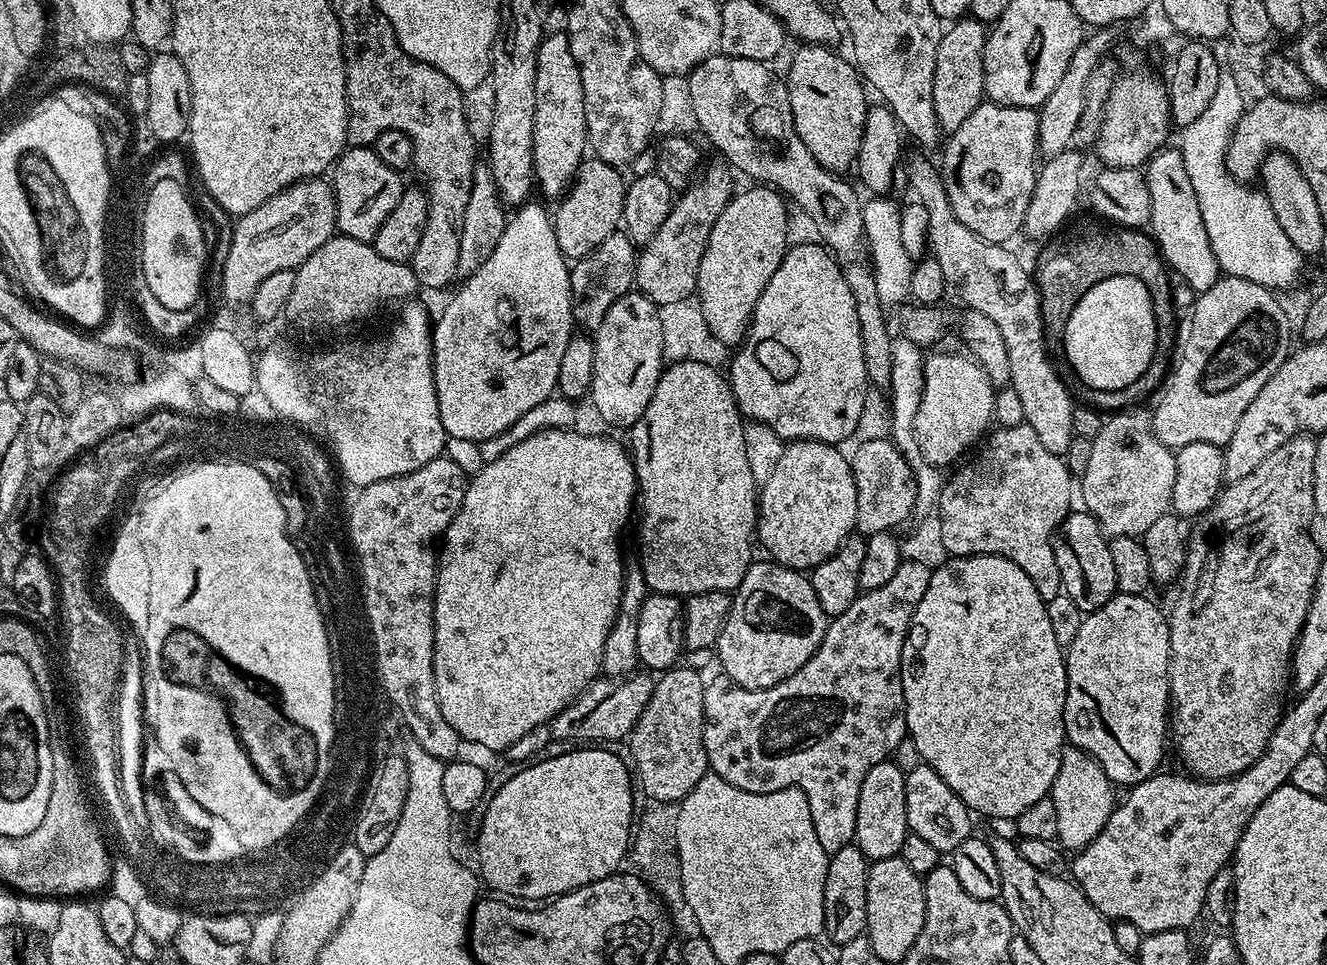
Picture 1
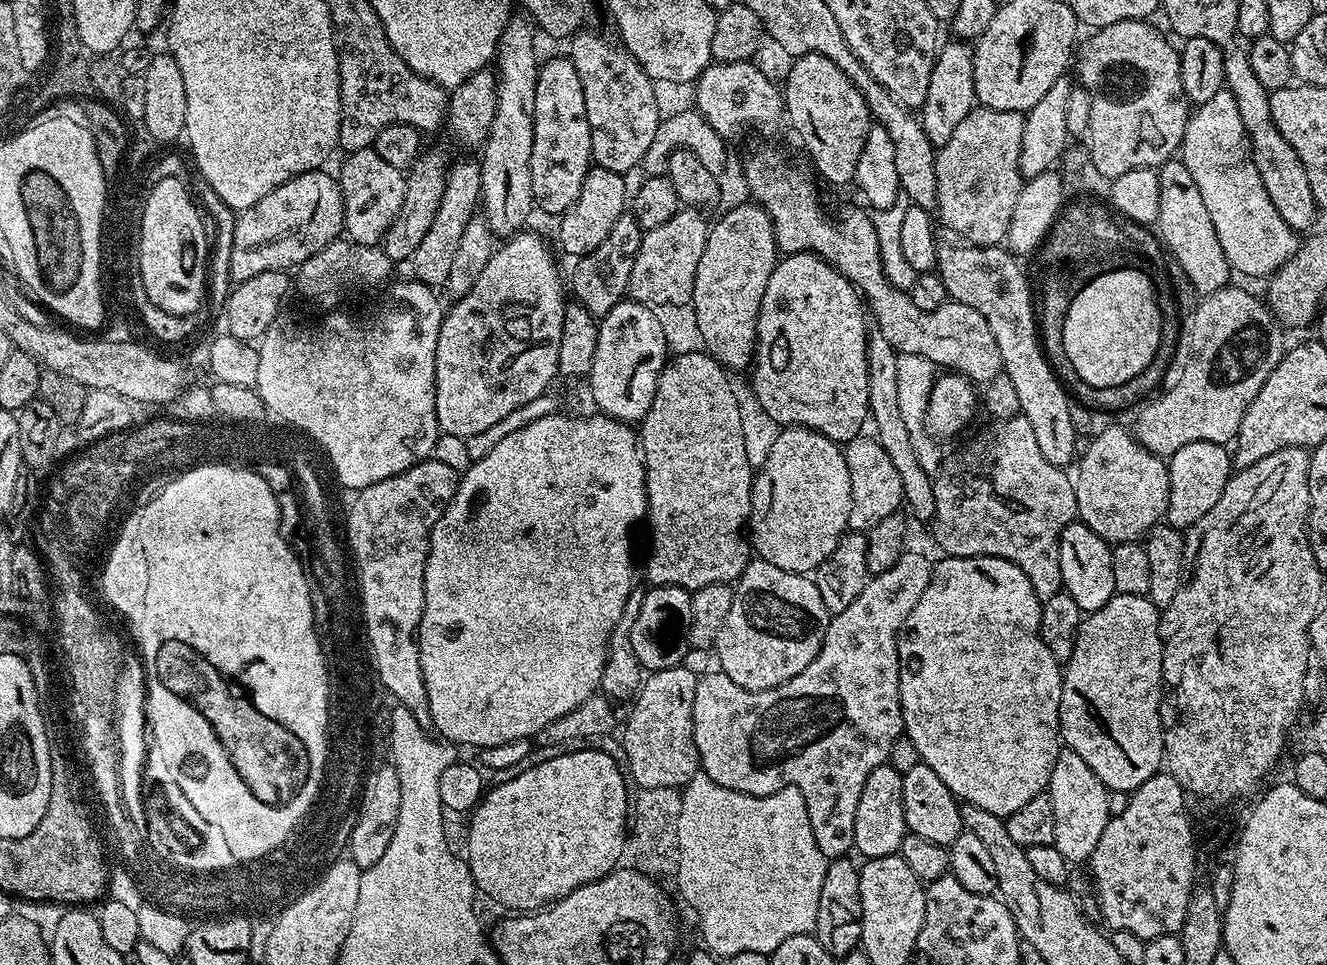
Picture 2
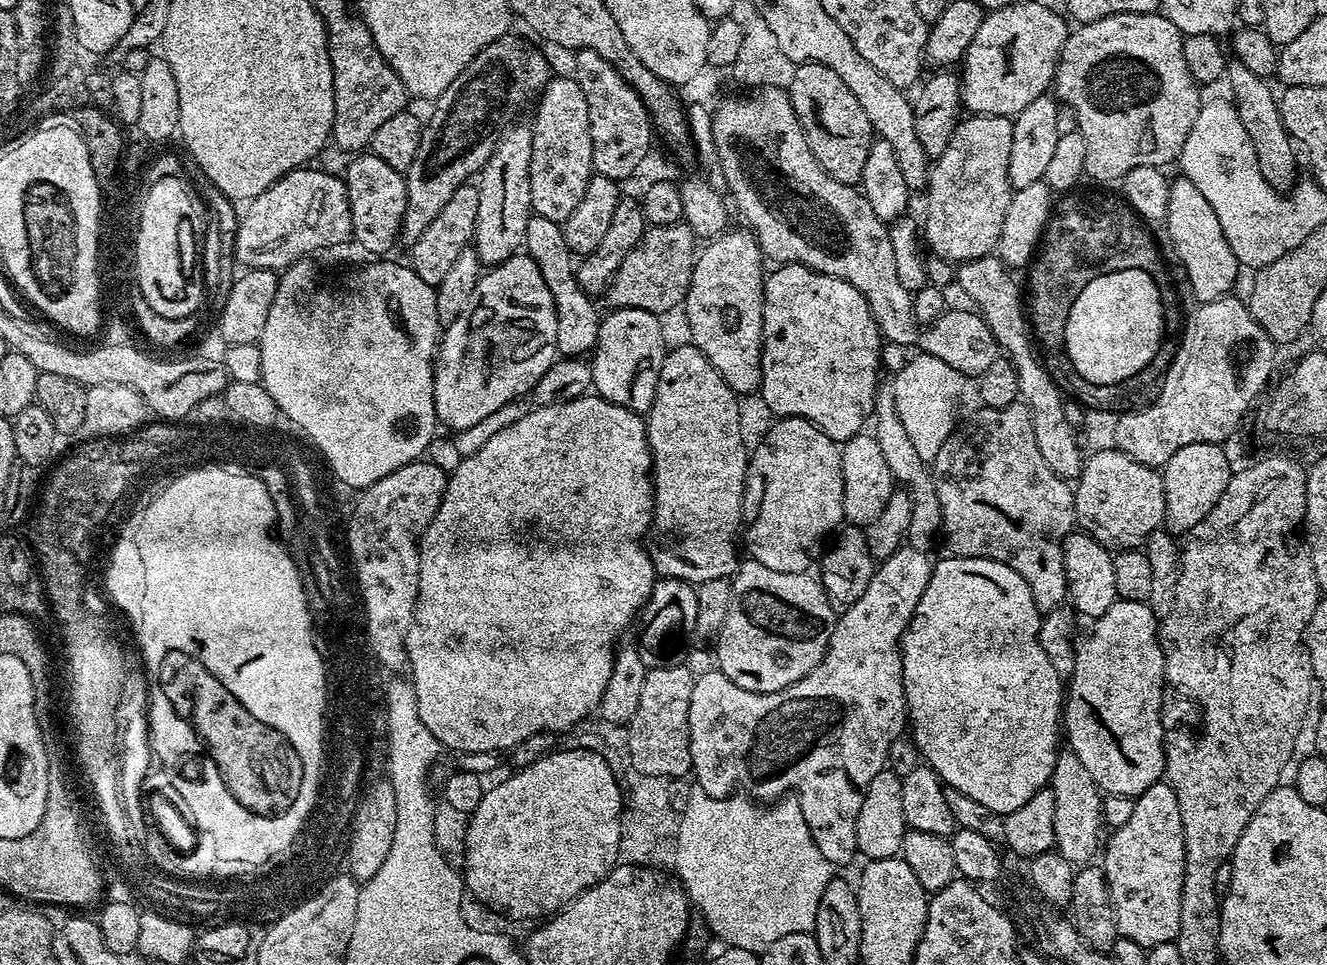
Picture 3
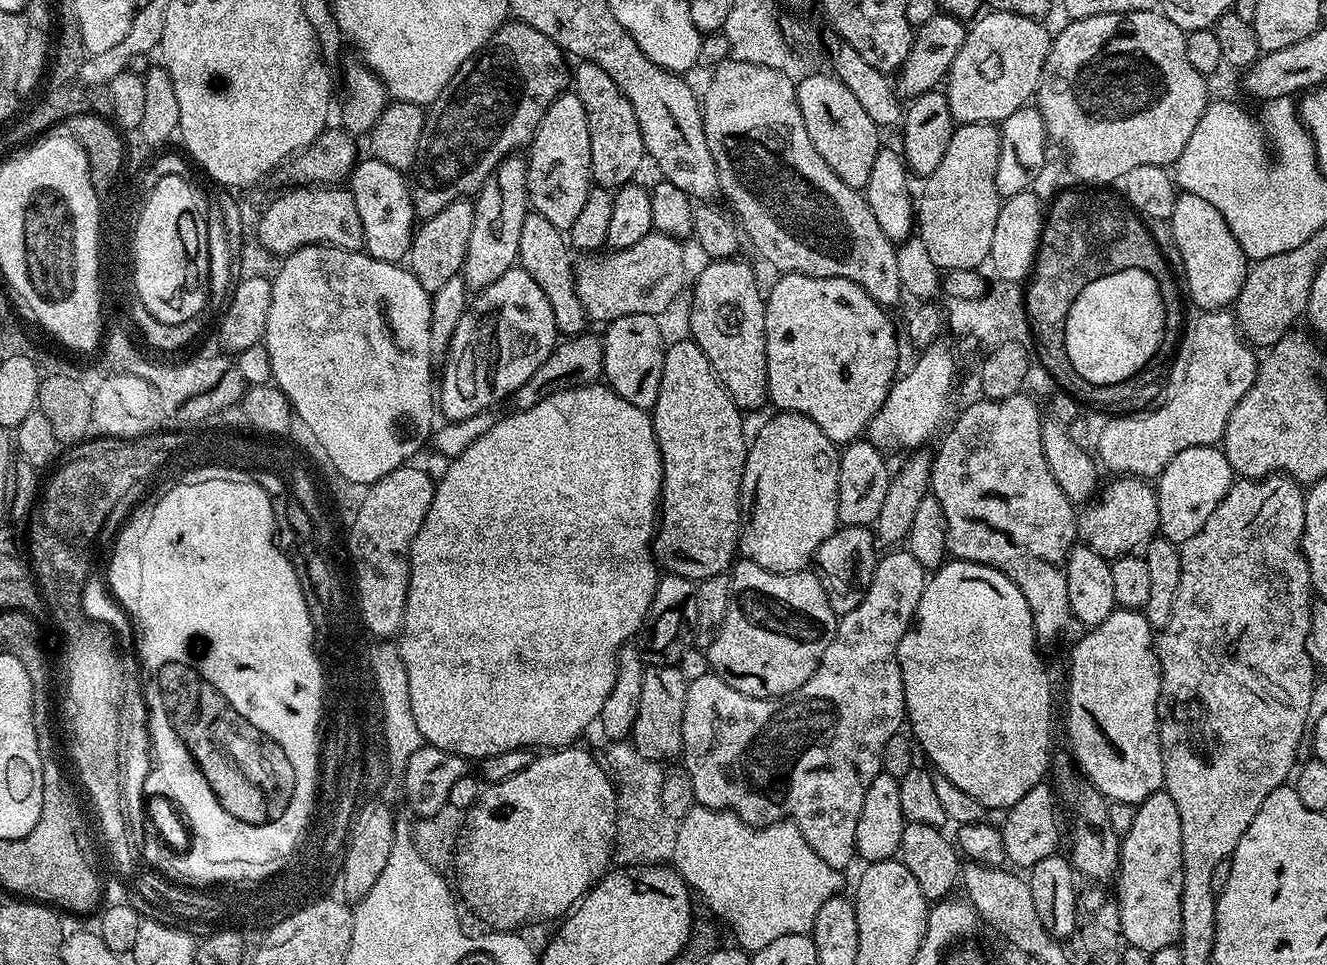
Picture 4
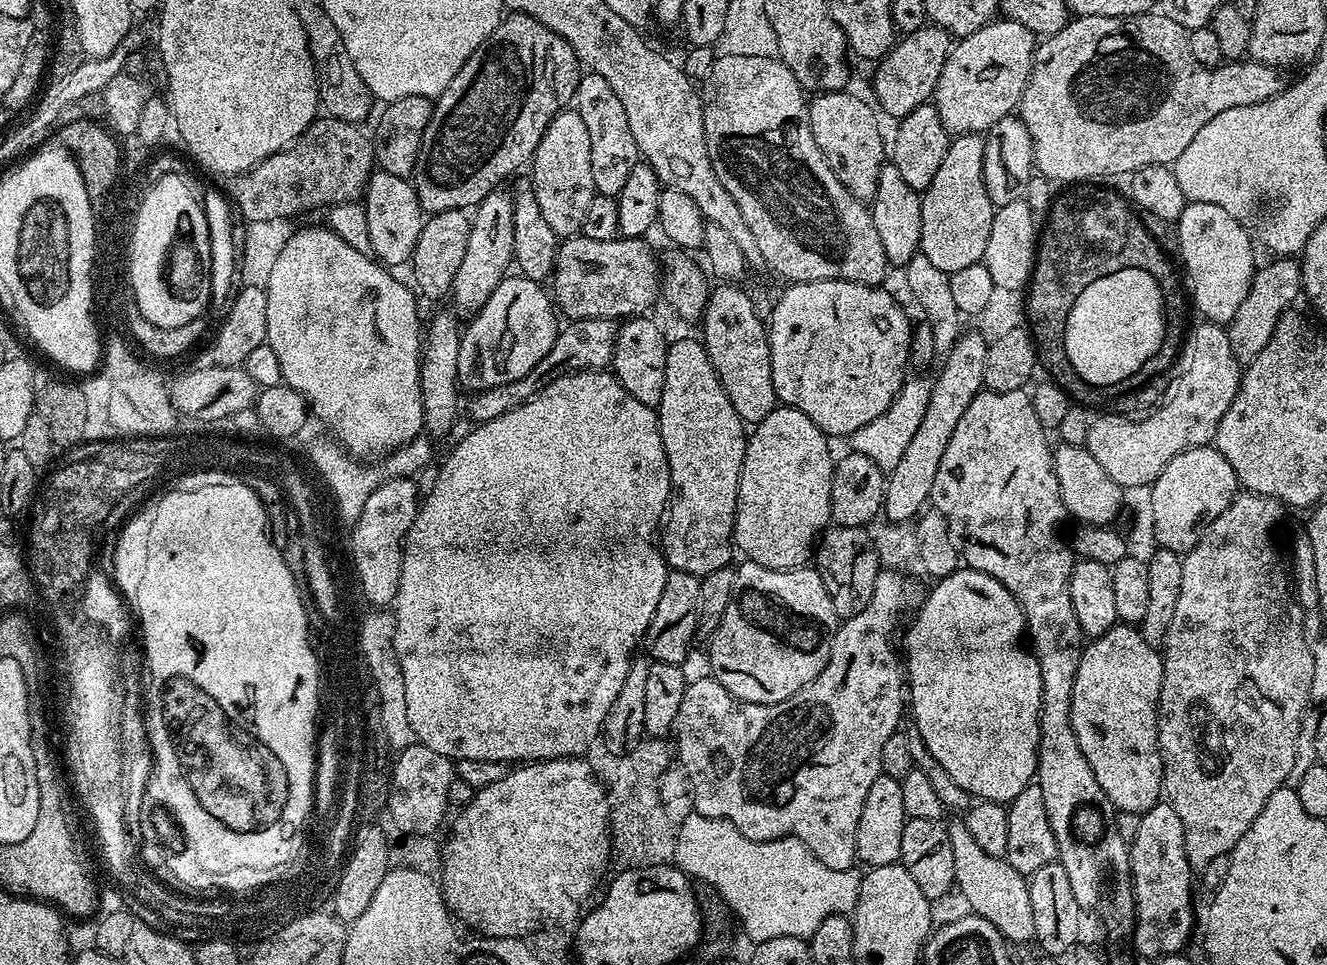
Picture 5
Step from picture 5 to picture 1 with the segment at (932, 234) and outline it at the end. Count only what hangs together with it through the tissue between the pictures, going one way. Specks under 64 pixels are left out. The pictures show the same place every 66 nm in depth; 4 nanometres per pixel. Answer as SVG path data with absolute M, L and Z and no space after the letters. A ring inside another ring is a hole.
M981 102L974 114L947 137L942 148L946 198L954 218L958 218L966 230L974 230L978 238L1007 245L1008 239L1023 229L1026 206L1030 206L1036 185L1037 134L1037 109Z

